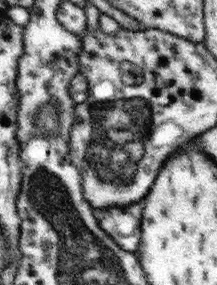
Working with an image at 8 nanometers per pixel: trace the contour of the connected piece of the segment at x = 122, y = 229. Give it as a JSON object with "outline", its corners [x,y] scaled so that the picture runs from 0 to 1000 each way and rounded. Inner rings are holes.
{"outline":[[[664,702],[608,712],[599,726],[438,730],[456,789],[571,874],[631,891],[654,832],[654,733]]]}

